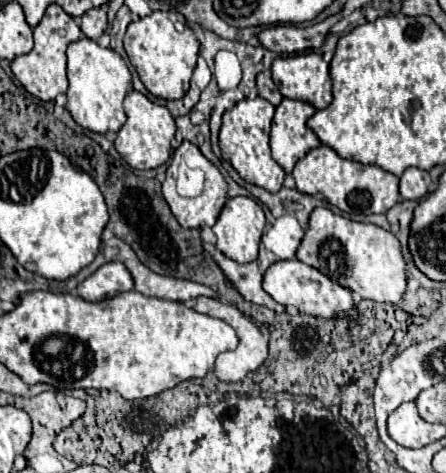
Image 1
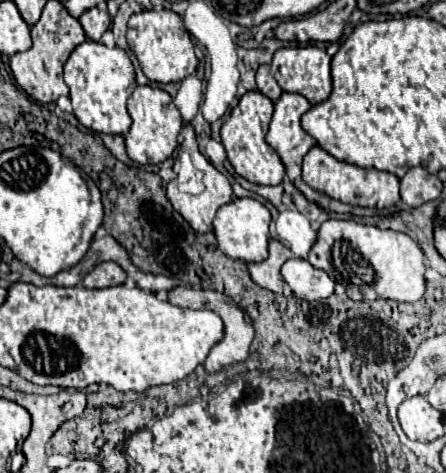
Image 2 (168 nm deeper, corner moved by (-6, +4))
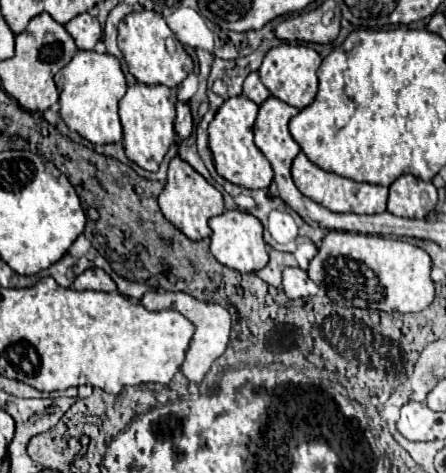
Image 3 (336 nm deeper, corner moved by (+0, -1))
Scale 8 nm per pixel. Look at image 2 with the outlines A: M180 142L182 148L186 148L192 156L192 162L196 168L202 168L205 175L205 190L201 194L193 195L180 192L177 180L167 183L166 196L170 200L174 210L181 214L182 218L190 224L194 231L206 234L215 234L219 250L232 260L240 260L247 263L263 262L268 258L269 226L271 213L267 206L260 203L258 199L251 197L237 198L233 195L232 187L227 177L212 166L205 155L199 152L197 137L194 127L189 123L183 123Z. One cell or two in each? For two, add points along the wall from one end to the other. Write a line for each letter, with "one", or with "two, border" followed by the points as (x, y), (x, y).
A: two, border (234, 198), (225, 203), (215, 213), (212, 221), (212, 231)

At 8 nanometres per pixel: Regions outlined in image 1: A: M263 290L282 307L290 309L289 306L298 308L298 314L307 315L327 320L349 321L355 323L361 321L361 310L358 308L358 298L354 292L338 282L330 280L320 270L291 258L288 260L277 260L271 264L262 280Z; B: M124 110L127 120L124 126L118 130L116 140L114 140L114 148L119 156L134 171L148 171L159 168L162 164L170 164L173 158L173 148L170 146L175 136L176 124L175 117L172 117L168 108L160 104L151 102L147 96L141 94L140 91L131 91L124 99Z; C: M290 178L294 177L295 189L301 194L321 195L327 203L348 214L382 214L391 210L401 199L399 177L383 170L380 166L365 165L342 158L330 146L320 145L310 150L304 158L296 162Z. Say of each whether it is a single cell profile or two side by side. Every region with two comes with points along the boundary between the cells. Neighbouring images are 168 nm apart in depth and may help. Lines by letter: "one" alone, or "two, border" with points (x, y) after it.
A: one
B: one
C: one

